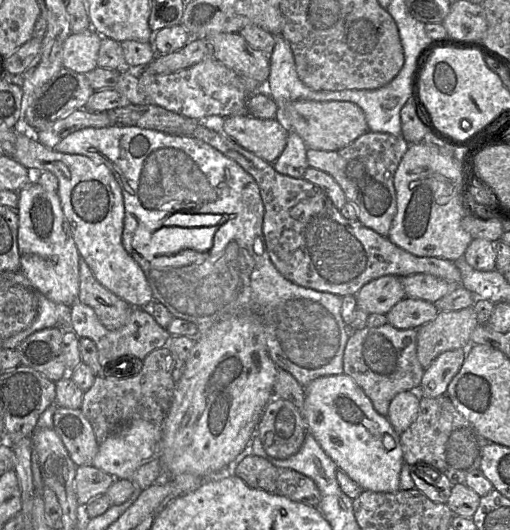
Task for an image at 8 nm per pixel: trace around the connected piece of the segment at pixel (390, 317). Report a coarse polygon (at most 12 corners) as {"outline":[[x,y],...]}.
{"outline":[[405,297],[386,315],[387,323],[418,329],[439,313],[435,304]]}

